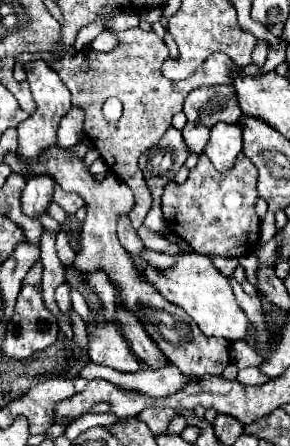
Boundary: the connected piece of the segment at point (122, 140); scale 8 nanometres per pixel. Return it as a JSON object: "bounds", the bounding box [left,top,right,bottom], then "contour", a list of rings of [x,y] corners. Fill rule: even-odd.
{"bounds":[49,27,237,229],"contour":[[[133,27],[119,33],[119,45],[109,53],[85,49],[75,51],[73,57],[63,57],[55,63],[49,63],[71,91],[71,103],[85,109],[83,131],[87,139],[95,145],[109,169],[135,193],[135,207],[129,213],[131,225],[135,229],[143,225],[143,219],[151,209],[151,195],[137,165],[141,153],[159,143],[159,139],[171,127],[173,115],[183,109],[183,101],[193,89],[203,85],[229,85],[229,79],[237,75],[237,71],[233,71],[235,63],[231,59],[225,59],[223,55],[211,55],[191,77],[183,81],[169,81],[161,73],[165,57],[169,57],[169,49],[161,37],[157,37],[153,31],[147,33],[139,27]],[[109,97],[117,97],[123,103],[123,115],[115,123],[105,121],[101,111],[105,99]]]}

